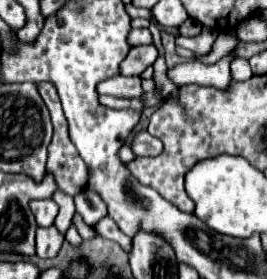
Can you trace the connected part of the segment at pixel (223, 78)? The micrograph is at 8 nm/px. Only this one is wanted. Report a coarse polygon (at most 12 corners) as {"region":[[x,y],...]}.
{"region":[[234,54],[208,66],[186,62],[168,76],[174,84],[228,90]]}

